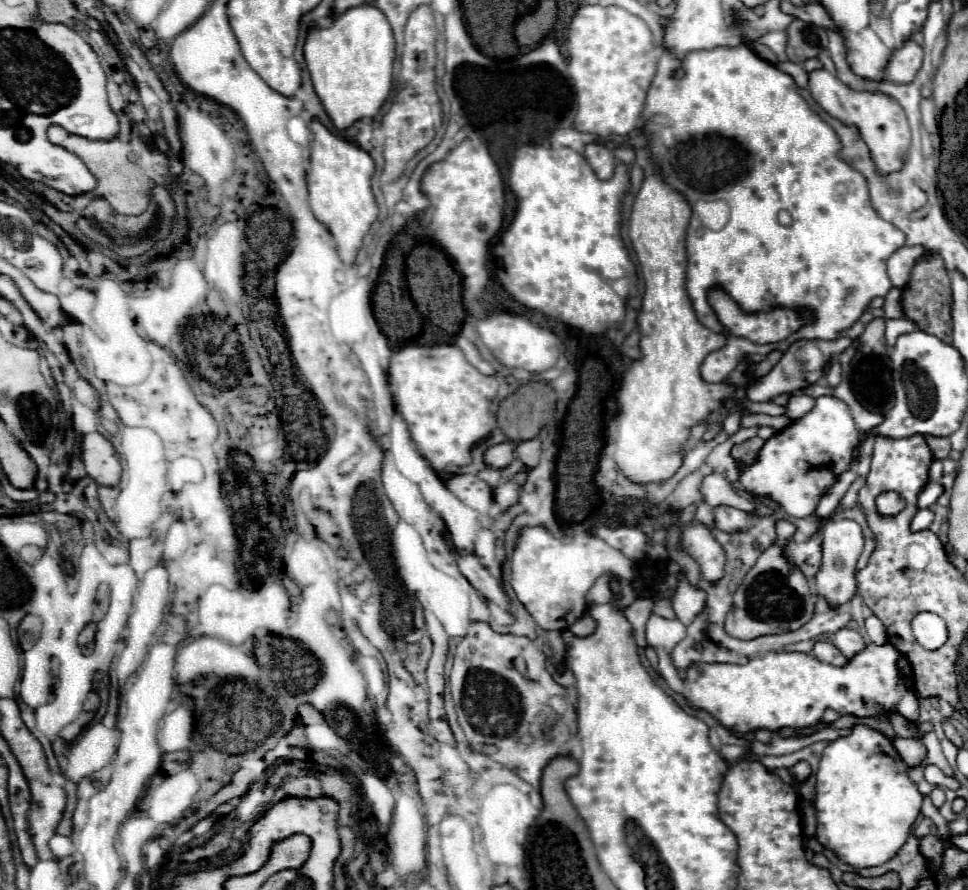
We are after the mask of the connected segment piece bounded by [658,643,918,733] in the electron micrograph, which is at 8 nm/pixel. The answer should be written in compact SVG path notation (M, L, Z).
M868 645L862 651L862 659L852 659L844 667L834 667L828 663L822 663L806 653L786 653L786 651L770 651L766 655L758 655L750 659L744 665L734 663L696 663L686 669L686 677L682 679L672 665L672 659L668 653L658 653L660 657L660 675L668 683L668 687L676 693L680 693L692 709L708 711L718 723L724 727L732 727L738 731L756 731L756 729L768 729L768 731L780 731L784 727L802 729L820 723L824 709L832 707L840 715L856 715L862 717L862 683L870 683L870 695L878 695L878 691L886 691L886 683L898 683L898 687L890 687L894 691L894 707L882 707L882 703L866 703L866 717L870 715L882 715L886 711L896 711L904 715L908 721L918 721L918 697L912 689L906 689L902 683L902 675L898 671L898 659L900 653L890 645Z

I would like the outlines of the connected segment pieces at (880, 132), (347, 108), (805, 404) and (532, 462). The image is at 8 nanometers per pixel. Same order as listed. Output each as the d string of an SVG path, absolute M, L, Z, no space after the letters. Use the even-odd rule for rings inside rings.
M816 69L808 73L808 89L814 101L820 103L830 115L860 129L860 135L862 139L866 139L866 145L870 147L878 171L898 171L898 167L902 167L900 157L910 145L910 127L902 107L894 99L884 93L850 91L850 87L846 87L836 75L828 73L826 69Z
M374 5L350 7L336 15L330 27L308 29L304 59L326 113L338 129L346 129L362 117L374 117L390 93L394 65L392 27Z
M794 393L792 397L790 397L790 401L788 401L788 405L786 405L786 415L792 419L792 421L796 421L796 417L800 419L800 417L804 417L808 411L810 411L810 405L814 405L814 399L812 397L808 397L808 395L804 395L804 393Z
M530 439L526 443L520 443L516 447L516 453L518 453L518 459L528 467L528 469L534 469L538 465L538 457L540 457L540 439Z

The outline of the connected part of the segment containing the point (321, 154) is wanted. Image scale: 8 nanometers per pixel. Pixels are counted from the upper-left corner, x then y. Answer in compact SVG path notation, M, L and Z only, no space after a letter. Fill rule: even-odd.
M312 119L312 155L310 155L310 171L306 175L308 187L308 203L312 213L326 223L328 231L334 235L340 259L344 263L352 263L364 235L370 231L372 223L378 217L378 207L370 189L370 179L374 175L372 157L354 141L342 139L326 129L318 119Z

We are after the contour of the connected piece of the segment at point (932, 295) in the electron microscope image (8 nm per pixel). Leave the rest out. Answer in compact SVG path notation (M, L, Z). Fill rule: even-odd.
M936 253L920 257L916 267L924 267L924 269L914 269L908 285L902 289L904 315L908 319L912 319L922 331L938 335L942 341L950 343L952 341L950 339L950 335L952 335L952 315L950 315L950 277L948 277L948 271L946 271L942 259L938 259ZM930 267L938 267L938 273L930 271Z

